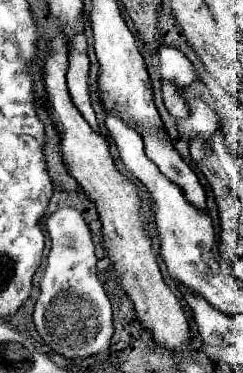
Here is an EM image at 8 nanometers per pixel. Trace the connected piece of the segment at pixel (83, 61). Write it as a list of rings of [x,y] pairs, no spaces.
[[[75,36],[71,40],[67,86],[77,110],[93,126],[93,130],[99,132],[97,116],[95,116],[95,110],[91,106],[91,96],[89,96],[89,56],[87,56],[85,36]]]

